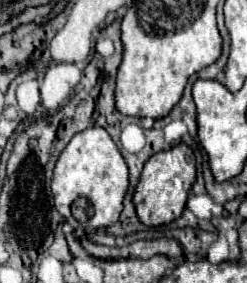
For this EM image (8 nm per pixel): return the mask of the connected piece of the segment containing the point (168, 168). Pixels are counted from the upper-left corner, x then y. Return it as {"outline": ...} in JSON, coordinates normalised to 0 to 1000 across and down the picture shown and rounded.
{"outline":[[[721,505],[680,534],[648,534],[615,548],[583,583],[575,625],[543,682],[559,774],[607,802],[680,795],[704,774],[721,774],[753,739],[753,710],[785,640],[794,640],[794,562],[777,527],[753,505]]]}

